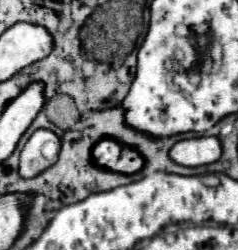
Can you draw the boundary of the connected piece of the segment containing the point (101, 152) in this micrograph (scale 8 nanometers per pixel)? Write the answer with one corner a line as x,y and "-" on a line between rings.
103,138
91,152
93,162
99,168
119,172
119,174
135,174
143,168
143,156
129,146
123,146
111,138

